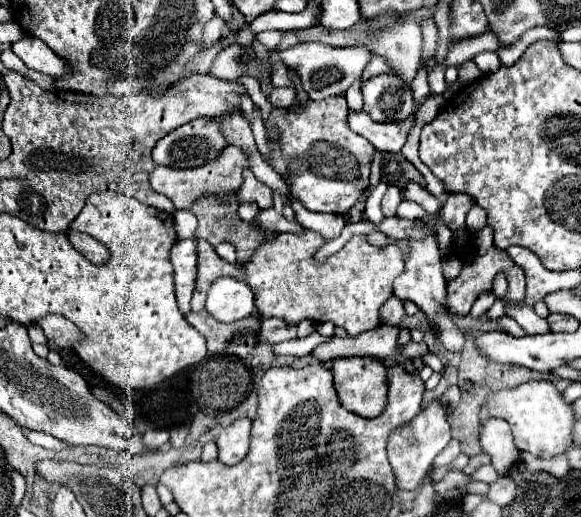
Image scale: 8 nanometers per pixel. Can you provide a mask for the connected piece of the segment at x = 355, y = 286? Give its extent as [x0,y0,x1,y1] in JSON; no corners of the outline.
[191,231,405,337]

